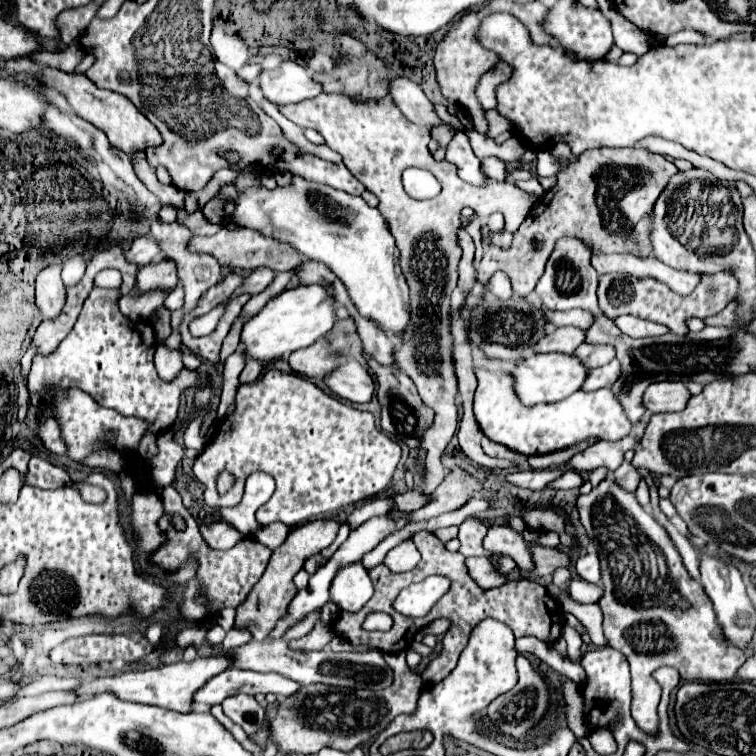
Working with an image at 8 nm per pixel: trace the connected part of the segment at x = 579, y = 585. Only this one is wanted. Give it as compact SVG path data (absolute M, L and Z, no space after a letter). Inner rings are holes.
M573 576L569 584L569 594L577 602L597 602L601 598L603 586L601 584L589 584L579 576Z

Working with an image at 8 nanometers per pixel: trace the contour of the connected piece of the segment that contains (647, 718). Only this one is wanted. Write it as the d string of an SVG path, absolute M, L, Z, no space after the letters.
M607 476L587 496L579 496L577 510L589 538L597 536L599 540L597 550L605 586L605 594L599 600L603 610L603 634L609 640L609 646L623 652L631 664L631 714L639 728L653 734L657 730L657 708L649 704L653 700L653 670L661 666L673 666L685 680L721 682L732 680L747 656L739 648L725 644L725 636L721 636L721 628L717 628L717 614L713 612L713 604L705 596L701 584L689 576L665 528L659 526L655 518L639 506L635 492L625 492L625 488L613 484L613 480Z

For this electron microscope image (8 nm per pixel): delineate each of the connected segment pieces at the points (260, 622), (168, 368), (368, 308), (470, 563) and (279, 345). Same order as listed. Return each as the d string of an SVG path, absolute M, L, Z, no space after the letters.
M327 518L327 520L313 520L313 522L305 522L305 524L299 524L297 528L293 528L287 536L287 540L277 546L273 550L273 556L267 564L267 570L263 572L261 580L251 588L249 596L245 598L243 604L237 606L237 618L235 618L235 628L239 630L247 630L253 640L265 640L269 630L277 624L277 620L287 612L287 606L289 602L293 600L293 596L297 594L295 590L295 584L293 584L293 576L303 568L305 560L311 558L313 554L325 550L337 536L339 532L339 522L333 520L333 518Z
M161 342L155 352L155 368L163 380L173 380L183 368L181 350L173 350L165 342Z
M295 176L287 188L249 188L237 198L233 184L229 184L221 192L235 198L235 214L225 214L221 200L209 200L201 210L207 220L255 228L265 236L293 244L305 258L323 262L343 280L361 316L373 320L383 332L401 342L409 326L409 286L399 266L393 234L377 208L371 208L361 196L349 196L323 184L307 184L307 180Z
M467 558L465 566L469 576L473 576L473 580L483 588L495 588L507 582L501 572L493 572L487 558Z
M301 284L289 288L267 302L267 306L253 316L241 332L241 348L261 362L269 362L281 356L289 356L299 348L307 348L315 344L321 336L325 336L335 324L335 300L329 292L319 284Z

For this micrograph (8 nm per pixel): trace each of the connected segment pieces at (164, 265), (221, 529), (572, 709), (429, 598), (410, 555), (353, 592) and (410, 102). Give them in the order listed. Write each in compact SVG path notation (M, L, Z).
M159 260L149 262L139 268L137 272L137 290L149 292L149 290L171 290L177 284L177 264L173 260Z
M199 520L199 532L201 532L205 544L209 548L217 548L217 550L233 548L243 538L243 534L237 532L227 522L205 522L205 520Z
M565 682L563 692L565 692L565 702L567 702L569 728L575 732L575 736L585 736L587 724L585 724L585 714L583 714L581 688L579 688L579 684L575 684L575 682Z
M429 576L423 582L411 584L395 598L393 608L411 618L423 618L429 614L433 604L445 596L451 588L451 580L445 576Z
M411 538L403 540L401 544L397 544L395 548L391 548L385 556L385 566L389 566L393 572L409 572L417 566L417 562L421 559L421 555L417 552L415 544Z
M361 562L339 570L331 584L331 600L347 612L359 612L373 596L373 584Z
M397 78L391 84L389 94L393 96L395 104L405 112L405 116L417 124L431 124L437 126L439 118L433 112L433 104L427 100L419 84L411 82L409 78Z

